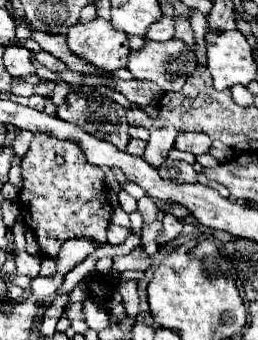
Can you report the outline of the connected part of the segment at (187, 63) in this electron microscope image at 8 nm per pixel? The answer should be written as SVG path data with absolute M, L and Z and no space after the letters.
M176 38L166 42L146 42L128 56L128 70L134 78L156 82L164 92L178 92L194 72L194 66L196 56Z

